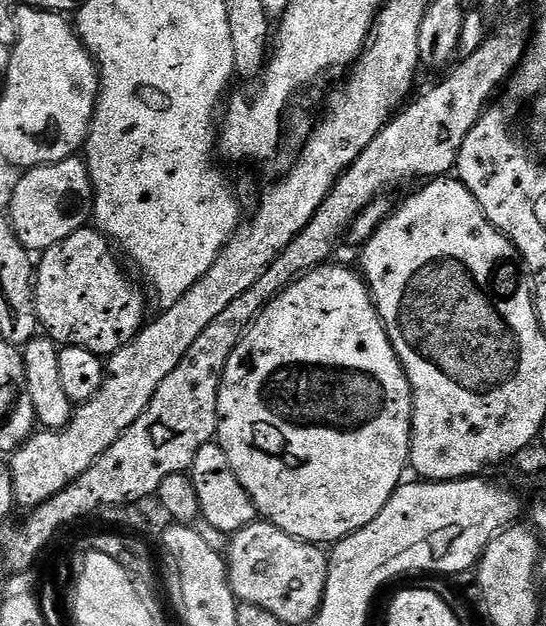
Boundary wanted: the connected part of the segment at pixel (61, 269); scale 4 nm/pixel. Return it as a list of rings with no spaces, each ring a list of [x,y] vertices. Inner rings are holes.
[[[86,228],[75,232],[67,236],[67,240],[63,240],[40,255],[35,266],[33,298],[37,304],[37,321],[42,327],[45,325],[49,329],[47,334],[53,342],[62,347],[78,346],[87,348],[92,354],[108,356],[119,352],[140,333],[147,322],[147,317],[145,318],[146,291],[140,285],[137,287],[121,271],[120,261],[122,262],[122,259],[111,245],[110,239],[96,228]]]

